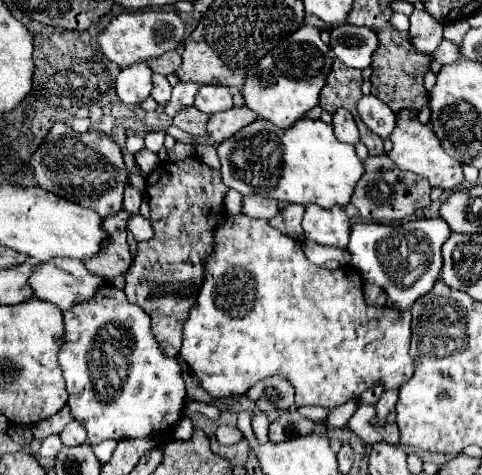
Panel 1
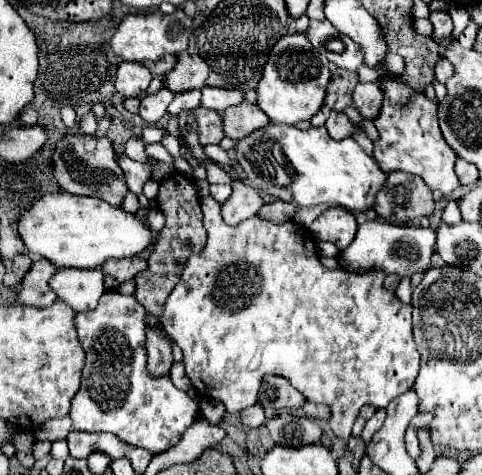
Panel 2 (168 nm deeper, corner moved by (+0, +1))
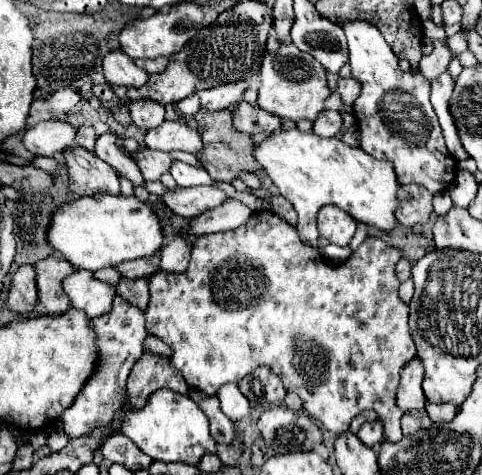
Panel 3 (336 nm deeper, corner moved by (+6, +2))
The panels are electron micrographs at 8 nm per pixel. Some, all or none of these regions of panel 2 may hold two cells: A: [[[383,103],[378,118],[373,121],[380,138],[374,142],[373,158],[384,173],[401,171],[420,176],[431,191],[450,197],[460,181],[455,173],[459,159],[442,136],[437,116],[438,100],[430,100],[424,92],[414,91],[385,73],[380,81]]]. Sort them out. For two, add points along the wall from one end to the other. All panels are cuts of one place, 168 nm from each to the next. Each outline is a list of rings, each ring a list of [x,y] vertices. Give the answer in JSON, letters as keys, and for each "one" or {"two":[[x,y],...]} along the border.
{"A":"one"}

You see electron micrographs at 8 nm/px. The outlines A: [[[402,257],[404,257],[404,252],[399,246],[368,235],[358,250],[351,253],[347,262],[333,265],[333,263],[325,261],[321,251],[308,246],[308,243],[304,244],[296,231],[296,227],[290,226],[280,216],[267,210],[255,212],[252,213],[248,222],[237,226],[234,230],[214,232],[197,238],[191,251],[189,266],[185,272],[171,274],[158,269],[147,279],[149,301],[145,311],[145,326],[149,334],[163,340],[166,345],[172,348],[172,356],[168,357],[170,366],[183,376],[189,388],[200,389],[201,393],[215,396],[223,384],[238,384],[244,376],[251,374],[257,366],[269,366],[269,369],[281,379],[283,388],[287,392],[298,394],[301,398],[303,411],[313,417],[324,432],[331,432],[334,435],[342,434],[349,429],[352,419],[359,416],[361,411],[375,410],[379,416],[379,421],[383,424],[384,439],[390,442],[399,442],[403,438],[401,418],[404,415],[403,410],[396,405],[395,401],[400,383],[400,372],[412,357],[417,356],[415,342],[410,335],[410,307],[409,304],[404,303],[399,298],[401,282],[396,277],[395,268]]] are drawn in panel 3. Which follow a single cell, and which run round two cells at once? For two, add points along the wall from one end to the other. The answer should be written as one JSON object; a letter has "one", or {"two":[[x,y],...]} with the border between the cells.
{"A":"one"}

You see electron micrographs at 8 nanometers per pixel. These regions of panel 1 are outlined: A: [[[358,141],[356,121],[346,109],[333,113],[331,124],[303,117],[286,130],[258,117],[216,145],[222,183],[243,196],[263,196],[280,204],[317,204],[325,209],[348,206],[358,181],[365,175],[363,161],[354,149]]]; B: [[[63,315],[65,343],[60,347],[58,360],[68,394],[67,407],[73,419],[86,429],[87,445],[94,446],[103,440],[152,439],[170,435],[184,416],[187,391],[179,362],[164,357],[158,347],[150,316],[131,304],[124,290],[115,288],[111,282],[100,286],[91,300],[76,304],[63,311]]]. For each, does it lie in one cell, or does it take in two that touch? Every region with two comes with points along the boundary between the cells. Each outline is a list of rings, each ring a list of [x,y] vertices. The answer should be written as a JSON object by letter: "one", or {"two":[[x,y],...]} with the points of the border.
{"A":{"two":[[331,124],[334,135],[340,141],[353,145]]},"B":"one"}

